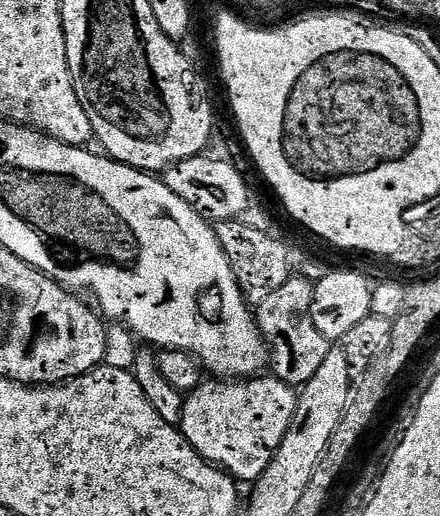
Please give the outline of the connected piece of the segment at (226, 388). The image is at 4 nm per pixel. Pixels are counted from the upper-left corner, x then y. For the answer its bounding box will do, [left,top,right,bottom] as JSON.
[181,378,300,482]

